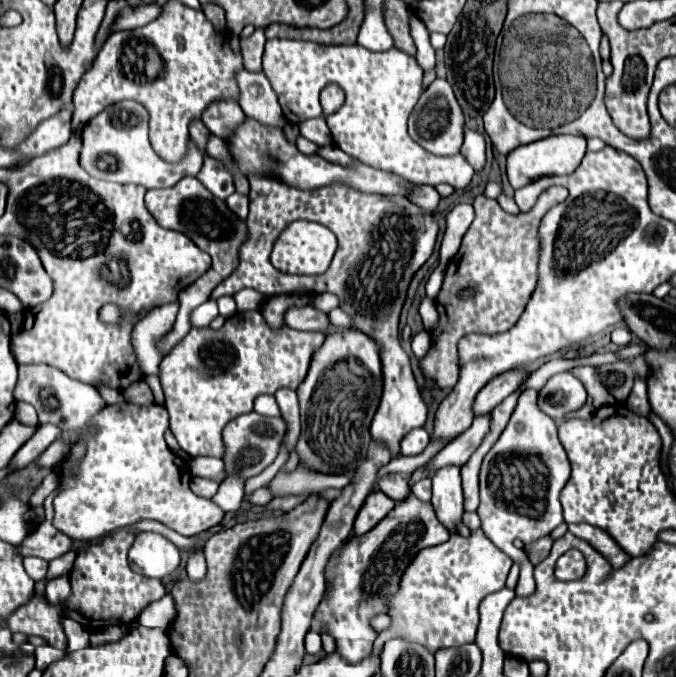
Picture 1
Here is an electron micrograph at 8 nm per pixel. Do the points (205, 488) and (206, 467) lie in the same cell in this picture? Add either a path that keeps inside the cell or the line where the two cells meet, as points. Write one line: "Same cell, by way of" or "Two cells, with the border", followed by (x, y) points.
Two cells, with the border (193, 477), (212, 479), (219, 483)

